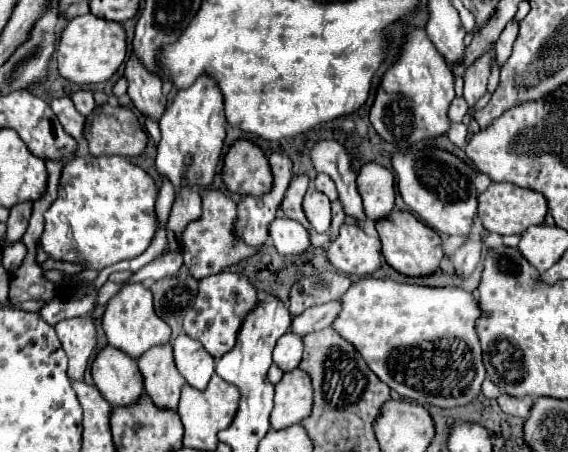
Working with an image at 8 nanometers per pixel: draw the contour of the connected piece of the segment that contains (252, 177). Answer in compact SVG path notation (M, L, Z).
M245 139L235 141L227 151L225 163L223 163L223 181L227 189L235 195L265 195L269 193L269 189L273 189L273 173L269 169L267 157L257 145Z

